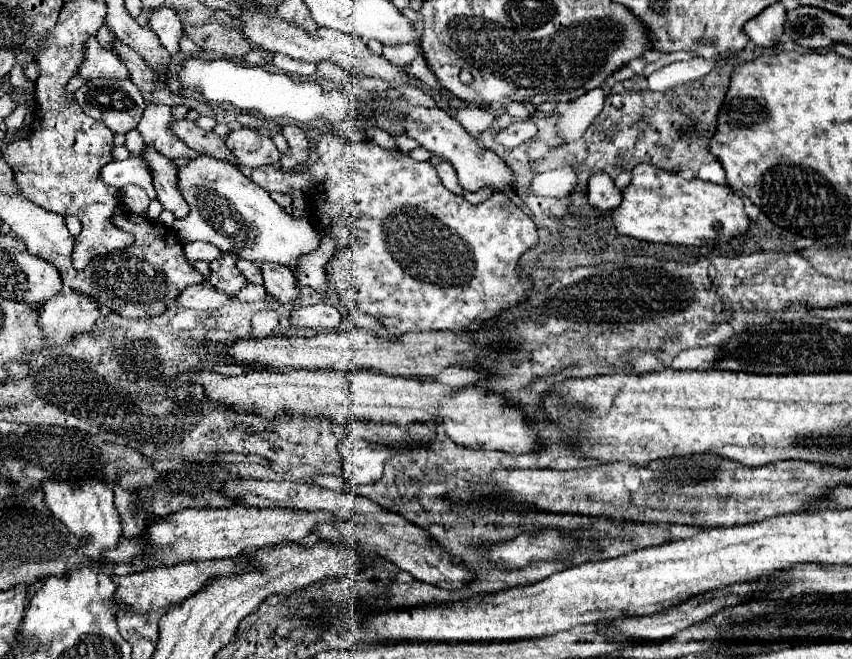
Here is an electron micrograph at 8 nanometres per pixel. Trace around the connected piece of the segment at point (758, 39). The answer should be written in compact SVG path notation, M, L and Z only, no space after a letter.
M774 3L766 7L760 15L750 19L744 25L744 33L758 45L758 47L774 47L782 33L784 33L784 15L786 9L782 3Z

